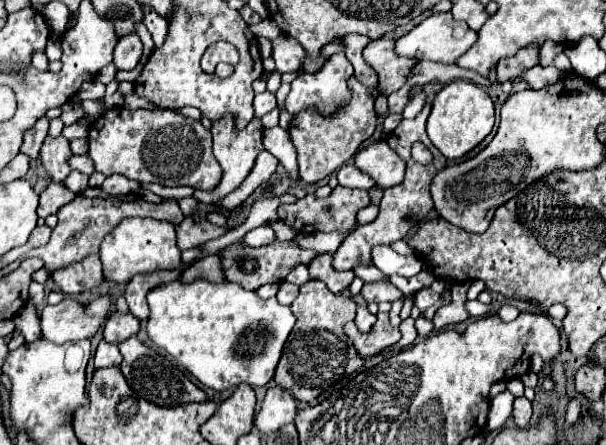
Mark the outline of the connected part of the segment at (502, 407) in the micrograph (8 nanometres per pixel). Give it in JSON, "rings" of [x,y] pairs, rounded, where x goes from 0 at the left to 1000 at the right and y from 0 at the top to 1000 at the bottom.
{"rings":[[[840,879],[823,883],[820,892],[810,897],[810,915],[807,915],[807,942],[804,942],[804,960],[814,964],[827,964],[837,946],[837,937],[843,937],[847,924],[847,901],[850,892]]]}

